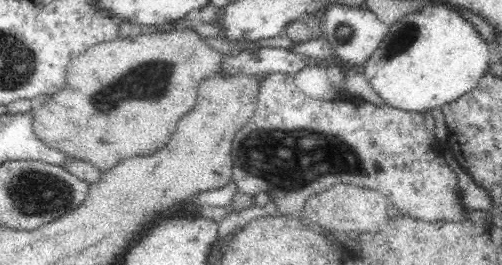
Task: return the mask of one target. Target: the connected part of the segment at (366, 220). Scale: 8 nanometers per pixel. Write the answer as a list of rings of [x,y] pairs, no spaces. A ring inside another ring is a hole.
[[[336,182],[323,192],[311,195],[303,205],[301,217],[318,223],[322,232],[343,231],[350,236],[362,233],[378,233],[389,218],[389,201],[379,191],[356,184]]]

